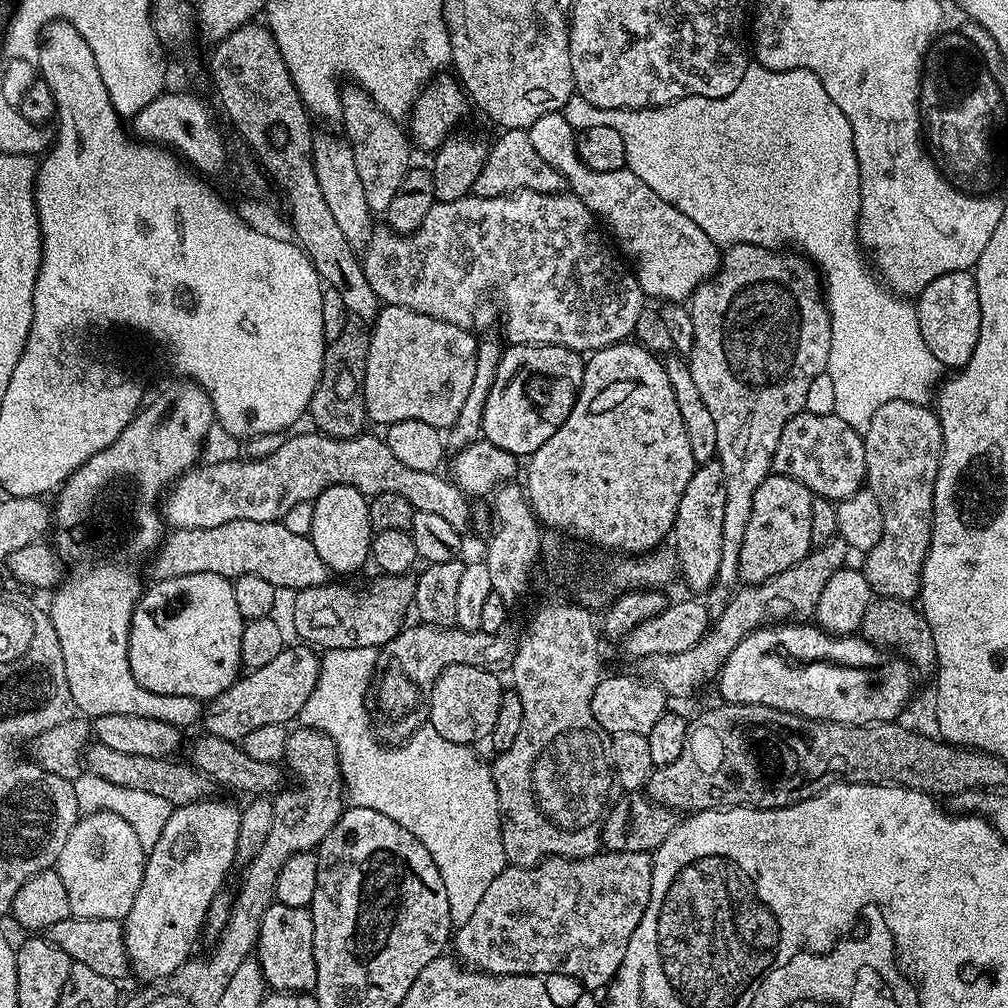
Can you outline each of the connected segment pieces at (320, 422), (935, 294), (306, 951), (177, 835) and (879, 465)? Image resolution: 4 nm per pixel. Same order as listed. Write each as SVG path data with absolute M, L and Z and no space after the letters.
M352 318L347 321L338 334L338 338L327 341L322 362L322 374L318 378L318 386L308 404L308 412L317 429L325 436L334 438L350 438L361 435L365 431L364 424L369 423L368 411L364 405L364 375L366 374L366 354L370 350L370 332L361 321Z
M971 271L942 274L942 278L934 278L926 290L922 290L915 301L918 326L922 330L922 338L926 346L930 346L930 354L938 358L945 369L959 370L970 362L970 354L974 354L974 346L978 346L978 330L982 326L982 310L978 306L978 286L976 277Z
M274 902L262 914L260 936L256 939L255 959L260 961L265 985L277 992L303 992L316 987L314 962L314 922L308 908Z
M209 798L173 807L162 834L158 834L158 842L147 849L142 886L138 886L138 894L134 894L134 906L130 906L130 914L122 921L128 963L131 971L137 972L144 982L155 982L163 980L165 976L173 976L193 955L192 947L195 946L200 931L203 933L206 928L210 902L214 902L216 895L223 889L220 887L232 864L237 863L241 809L216 799Z
M905 400L886 402L862 433L866 446L867 487L882 506L882 538L863 557L862 571L880 598L915 601L932 538L932 507L944 449L942 426L931 407Z

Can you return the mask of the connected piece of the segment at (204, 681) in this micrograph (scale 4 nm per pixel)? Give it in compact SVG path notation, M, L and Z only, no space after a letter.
M186 574L182 578L155 581L141 595L132 615L128 643L130 670L134 670L136 681L154 694L189 696L201 702L213 700L242 675L240 659L245 623L242 614L238 614L238 602L234 602L232 580L227 576Z

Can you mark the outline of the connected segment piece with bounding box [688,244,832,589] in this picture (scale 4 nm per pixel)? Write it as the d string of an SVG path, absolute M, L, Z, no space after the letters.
M733 244L723 253L720 269L716 275L711 280L707 280L705 284L698 285L696 291L692 293L690 311L694 322L694 346L688 360L688 369L690 374L694 374L694 383L698 385L698 391L702 394L702 402L706 402L710 415L714 417L714 427L718 429L716 454L724 471L724 485L726 486L726 511L722 517L722 562L716 578L719 587L731 589L740 575L742 538L746 535L746 522L750 522L750 510L754 506L754 490L758 490L758 486L762 486L764 479L772 472L772 455L778 446L778 438L782 438L782 430L786 422L790 422L790 418L804 411L810 382L827 369L828 360L832 357L832 317L828 314L828 305L822 295L821 277L817 269L803 255L792 250L759 248L753 244Z

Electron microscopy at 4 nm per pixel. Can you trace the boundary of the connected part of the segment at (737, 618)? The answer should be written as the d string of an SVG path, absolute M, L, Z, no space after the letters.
M827 540L826 543L813 547L790 570L782 570L782 574L761 584L737 587L731 593L732 601L721 610L717 620L715 617L700 643L682 654L650 654L639 657L635 661L635 675L659 685L669 697L694 695L707 680L715 681L719 677L720 667L724 665L726 658L730 658L734 646L738 646L738 642L745 640L751 632L757 632L765 625L781 622L811 621L815 617L818 598L822 598L826 582L830 582L836 571L849 563L848 556L850 557L850 549L845 540Z

